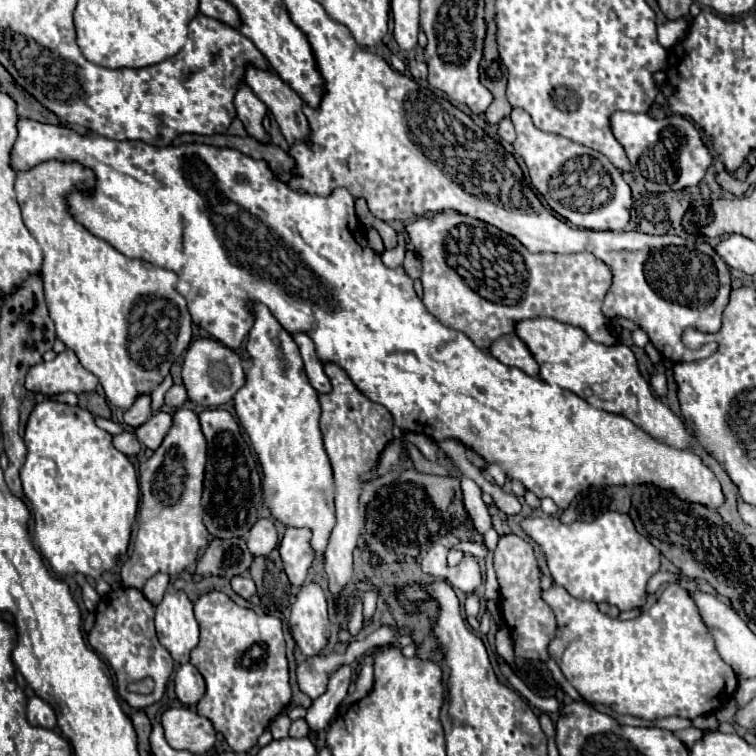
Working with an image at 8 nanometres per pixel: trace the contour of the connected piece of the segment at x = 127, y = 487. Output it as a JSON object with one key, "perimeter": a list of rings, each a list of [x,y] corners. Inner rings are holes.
{"perimeter":[[[50,399],[34,407],[26,425],[24,443],[28,447],[28,455],[20,469],[20,479],[34,515],[34,545],[46,557],[56,577],[72,577],[82,573],[102,583],[102,573],[110,571],[118,563],[120,555],[126,553],[132,523],[136,519],[138,475],[132,463],[112,445],[112,435],[94,425],[90,411]],[[94,555],[100,559],[98,569],[90,565]]]}

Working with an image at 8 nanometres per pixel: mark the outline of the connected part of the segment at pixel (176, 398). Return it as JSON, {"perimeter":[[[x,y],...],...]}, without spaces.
{"perimeter":[[[172,385],[172,387],[168,389],[168,393],[166,393],[164,405],[172,407],[172,409],[178,409],[180,405],[184,405],[184,403],[186,403],[186,399],[188,399],[186,389],[184,389],[182,385]]]}

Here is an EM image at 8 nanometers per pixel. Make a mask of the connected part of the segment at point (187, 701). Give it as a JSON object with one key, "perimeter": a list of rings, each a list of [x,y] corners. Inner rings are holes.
{"perimeter":[[[192,663],[178,667],[174,683],[176,683],[176,695],[184,705],[196,705],[206,693],[204,677]]]}

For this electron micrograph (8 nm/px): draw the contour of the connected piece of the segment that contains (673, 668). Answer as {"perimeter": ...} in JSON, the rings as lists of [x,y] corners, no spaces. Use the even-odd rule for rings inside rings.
{"perimeter":[[[670,583],[656,605],[650,611],[642,611],[636,619],[612,619],[598,611],[594,601],[582,601],[572,597],[564,587],[552,585],[550,589],[542,591],[542,599],[550,605],[556,615],[556,637],[548,645],[550,657],[556,655],[556,661],[562,669],[562,675],[568,683],[588,701],[596,701],[616,709],[622,715],[634,715],[642,719],[662,719],[662,717],[682,717],[682,719],[696,719],[698,715],[716,711],[722,703],[726,703],[738,685],[732,667],[722,661],[716,653],[716,645],[700,621],[696,613],[694,601],[688,593]]]}

